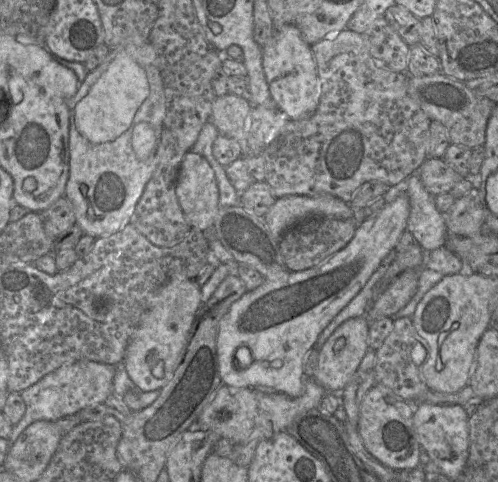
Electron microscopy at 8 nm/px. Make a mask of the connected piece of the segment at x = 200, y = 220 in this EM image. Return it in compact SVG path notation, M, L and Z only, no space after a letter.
M188 151L180 165L176 181L179 206L193 229L211 230L219 210L215 173L203 156Z

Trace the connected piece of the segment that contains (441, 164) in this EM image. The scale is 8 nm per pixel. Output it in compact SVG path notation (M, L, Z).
M427 157L415 171L425 189L433 196L450 192L453 186L463 179L443 158Z

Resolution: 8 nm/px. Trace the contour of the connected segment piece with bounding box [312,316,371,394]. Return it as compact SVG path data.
M365 316L346 320L320 348L317 367L312 379L320 384L328 393L340 394L354 376L361 360L369 350L367 338L370 322Z

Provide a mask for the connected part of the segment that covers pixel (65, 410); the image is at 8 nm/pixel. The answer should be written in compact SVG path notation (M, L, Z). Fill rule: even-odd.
M78 360L59 367L23 389L20 394L25 403L25 413L21 420L12 427L8 438L9 447L19 434L35 421L56 421L64 416L77 414L83 408L104 403L114 392L114 374L115 365L91 360Z

